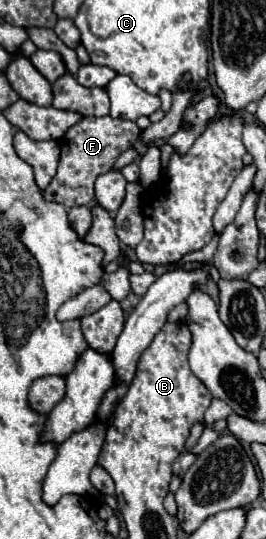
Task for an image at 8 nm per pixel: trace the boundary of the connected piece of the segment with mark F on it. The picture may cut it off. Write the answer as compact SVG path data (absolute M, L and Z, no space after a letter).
M86 116L78 124L74 124L64 138L58 140L60 144L60 164L58 172L52 178L50 186L44 190L44 198L48 202L64 204L66 208L74 206L90 206L94 202L94 182L100 174L114 168L118 156L132 148L140 136L140 128L136 122L110 118L110 116Z

